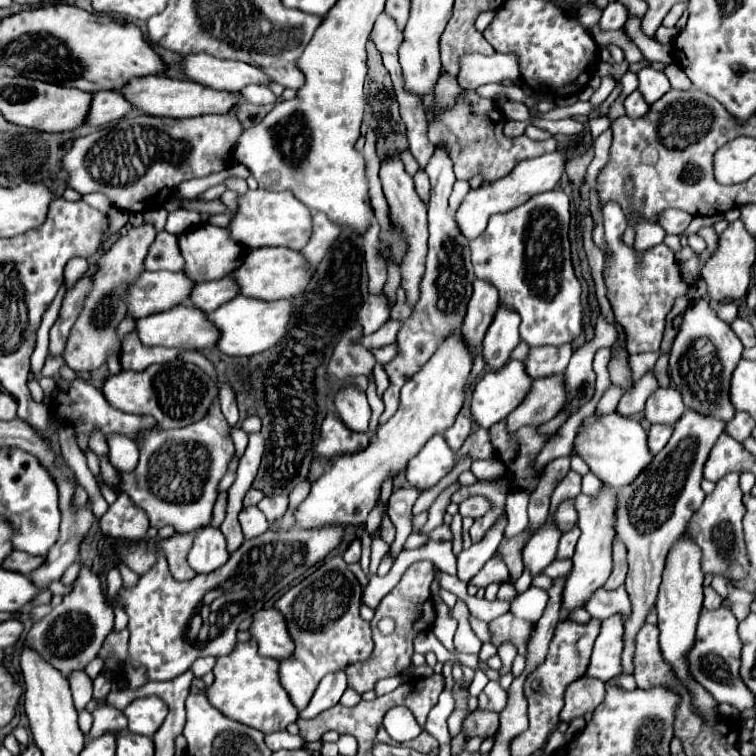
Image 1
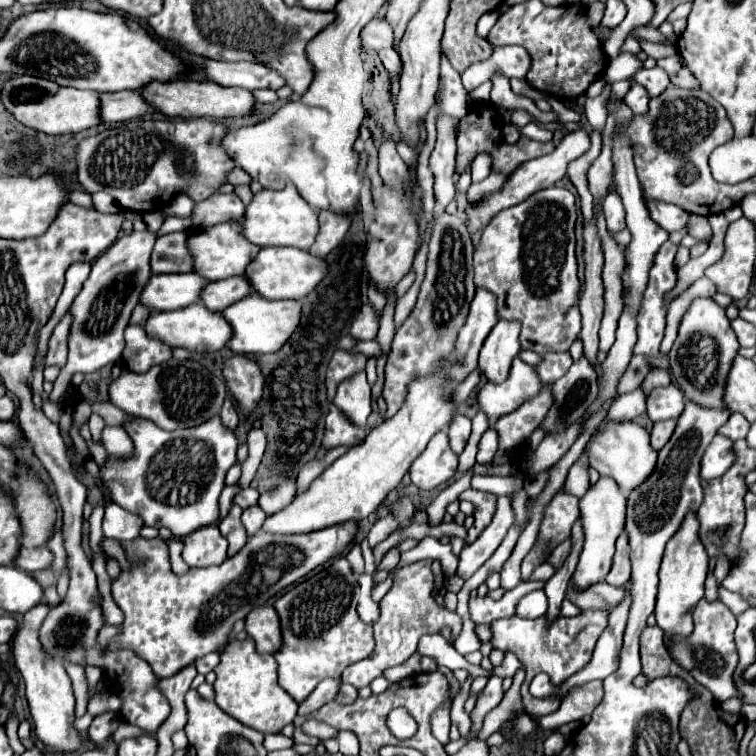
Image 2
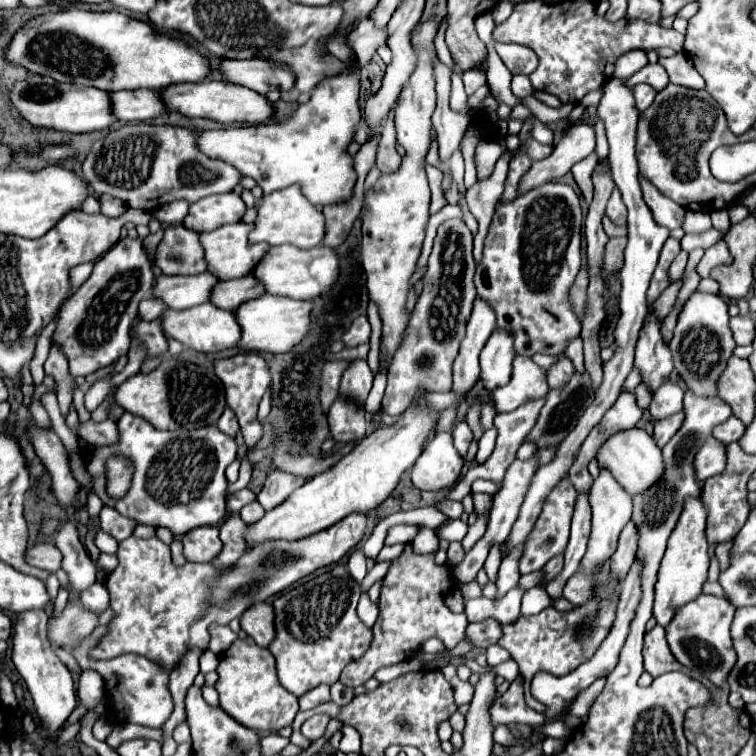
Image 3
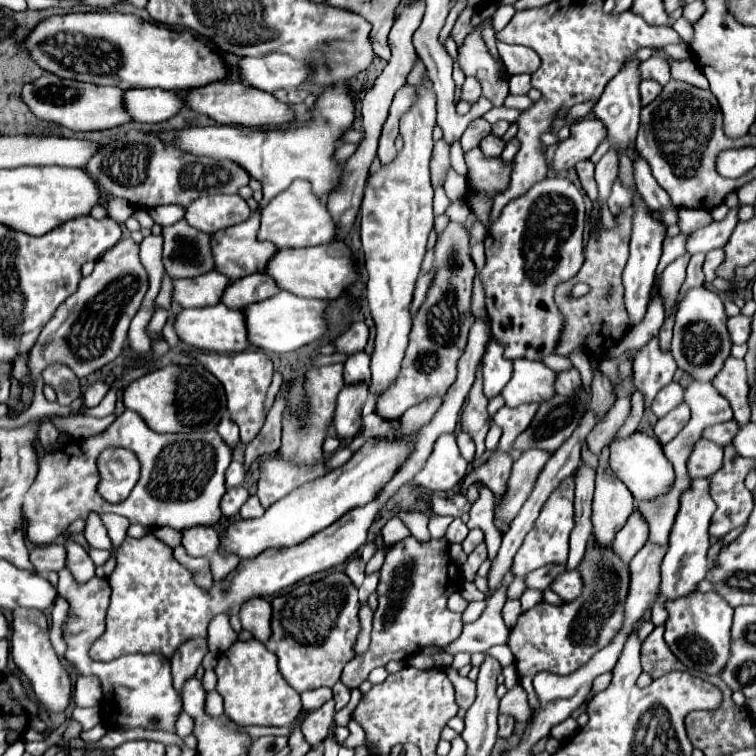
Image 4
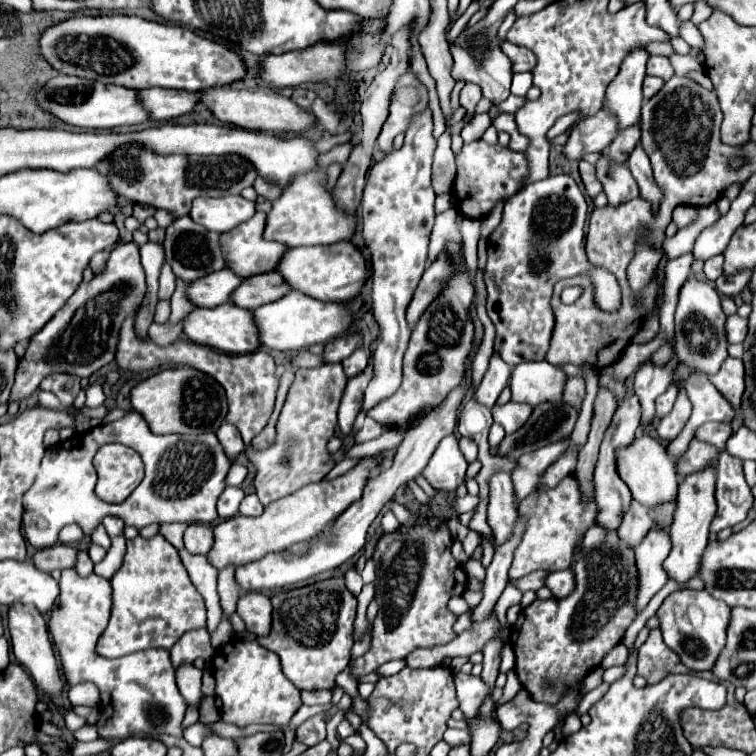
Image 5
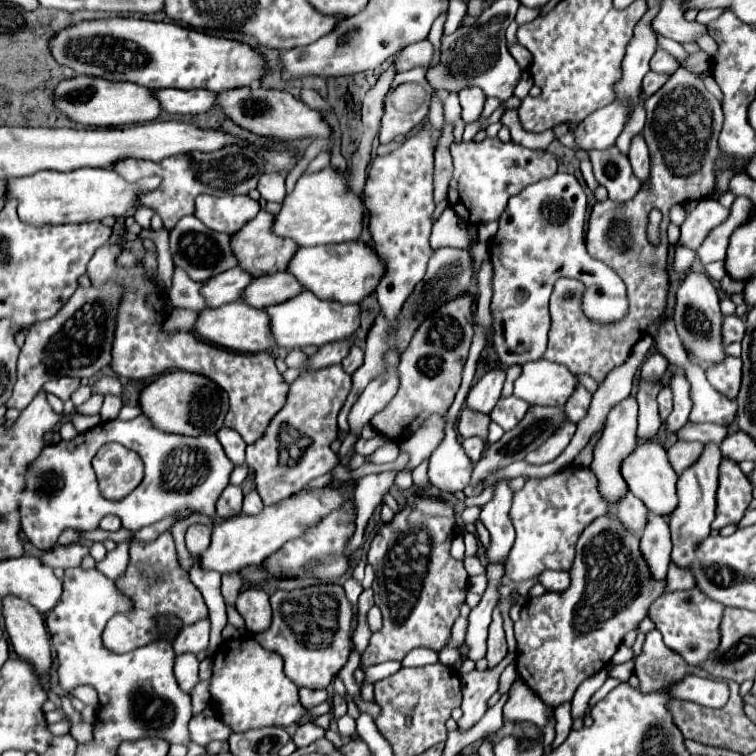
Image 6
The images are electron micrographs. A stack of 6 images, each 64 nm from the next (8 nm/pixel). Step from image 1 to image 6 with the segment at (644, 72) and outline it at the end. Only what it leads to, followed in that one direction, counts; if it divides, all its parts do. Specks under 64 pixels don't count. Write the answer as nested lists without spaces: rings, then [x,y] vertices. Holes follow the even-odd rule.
[[[658,50],[650,60],[650,70],[660,74],[674,74],[678,70],[678,62],[664,50]]]

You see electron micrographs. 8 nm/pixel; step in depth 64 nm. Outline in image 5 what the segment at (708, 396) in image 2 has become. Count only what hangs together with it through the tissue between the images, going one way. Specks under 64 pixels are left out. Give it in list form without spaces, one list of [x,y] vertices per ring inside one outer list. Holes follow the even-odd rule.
[[[690,278],[682,290],[676,308],[676,336],[674,352],[680,364],[686,364],[690,370],[712,376],[720,370],[722,362],[728,358],[728,340],[726,340],[726,316],[720,306],[720,296],[710,282]]]

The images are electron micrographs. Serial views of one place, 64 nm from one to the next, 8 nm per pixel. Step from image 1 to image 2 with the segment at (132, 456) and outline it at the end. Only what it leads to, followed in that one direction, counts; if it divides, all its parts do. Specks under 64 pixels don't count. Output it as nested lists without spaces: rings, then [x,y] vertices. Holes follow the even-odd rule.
[[[106,426],[102,432],[102,444],[108,450],[108,454],[112,454],[120,460],[128,460],[128,456],[132,456],[132,440],[124,432],[124,428]]]

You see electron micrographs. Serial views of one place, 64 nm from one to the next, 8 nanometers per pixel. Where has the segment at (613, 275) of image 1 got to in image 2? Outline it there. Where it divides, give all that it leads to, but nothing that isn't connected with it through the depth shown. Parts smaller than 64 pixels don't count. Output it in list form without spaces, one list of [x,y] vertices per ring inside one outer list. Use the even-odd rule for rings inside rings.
[[[610,192],[604,200],[604,216],[606,216],[606,224],[610,232],[620,232],[626,228],[626,214],[624,214],[624,206],[622,200],[616,192]],[[668,240],[660,246],[660,250],[656,252],[654,256],[654,262],[652,262],[652,268],[650,268],[650,276],[648,276],[648,286],[642,294],[642,302],[640,302],[640,308],[636,310],[636,322],[638,322],[638,342],[634,346],[634,352],[636,354],[646,354],[650,356],[650,364],[652,366],[662,366],[662,368],[668,368],[668,358],[666,356],[660,356],[658,350],[660,350],[660,342],[664,338],[664,324],[666,324],[666,312],[668,312],[668,302],[666,302],[666,294],[670,290],[674,290],[676,286],[676,268],[674,268],[674,256],[676,256],[676,246]]]

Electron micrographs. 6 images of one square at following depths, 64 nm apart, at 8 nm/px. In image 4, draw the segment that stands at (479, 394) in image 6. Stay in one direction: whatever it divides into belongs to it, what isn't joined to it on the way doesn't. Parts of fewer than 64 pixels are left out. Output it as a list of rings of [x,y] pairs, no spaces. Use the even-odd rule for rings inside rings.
[[[492,338],[482,356],[482,376],[484,376],[486,398],[496,396],[512,376],[512,360],[504,356],[504,350],[506,350],[506,344],[496,342],[496,338]]]

